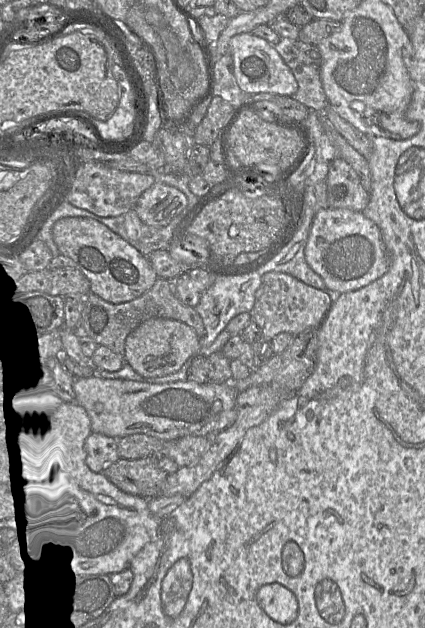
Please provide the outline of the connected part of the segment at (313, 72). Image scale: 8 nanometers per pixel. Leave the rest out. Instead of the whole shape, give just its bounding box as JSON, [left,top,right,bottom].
[274,38,328,112]

